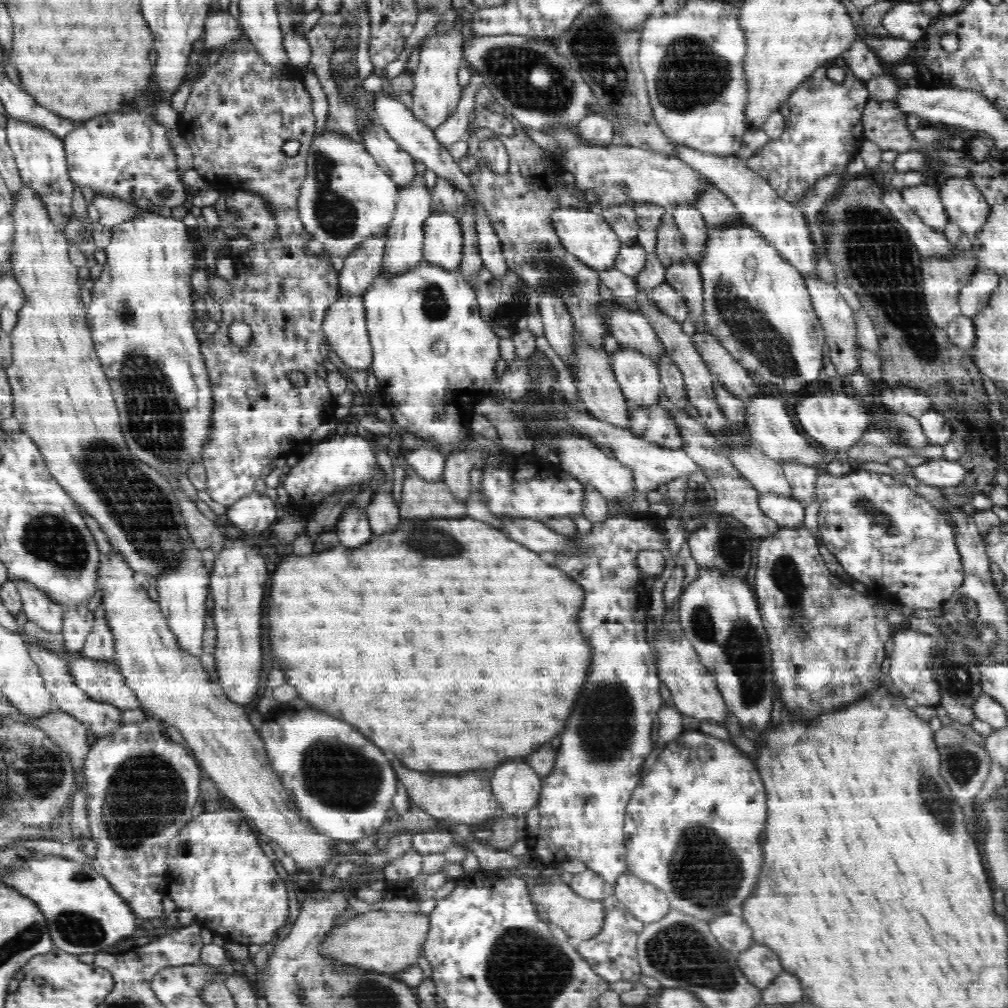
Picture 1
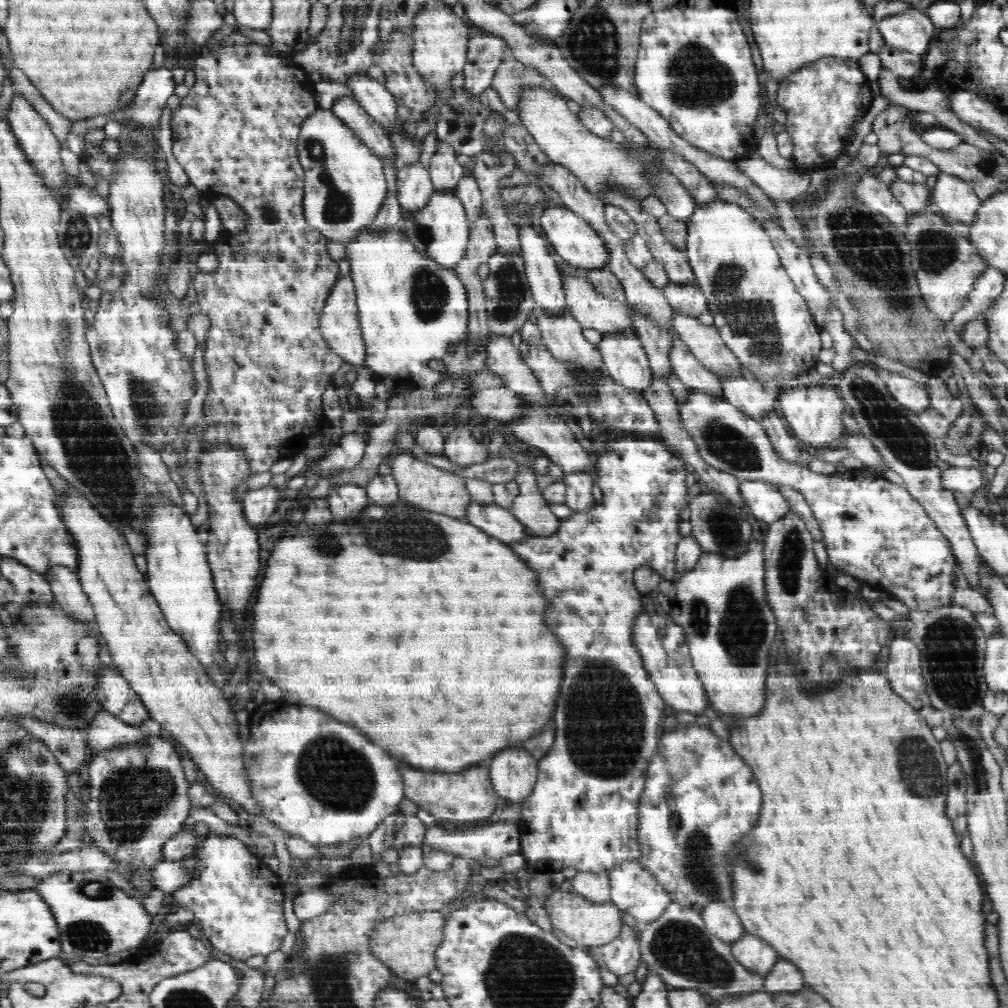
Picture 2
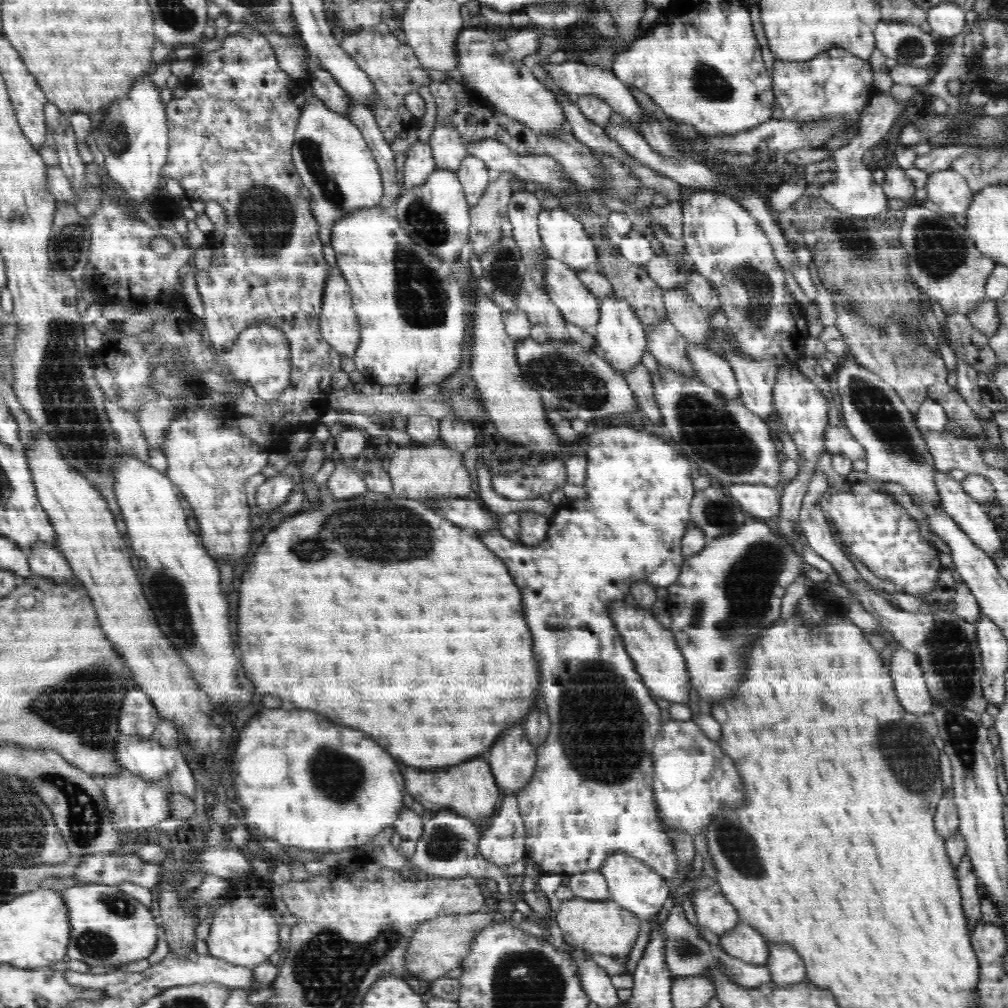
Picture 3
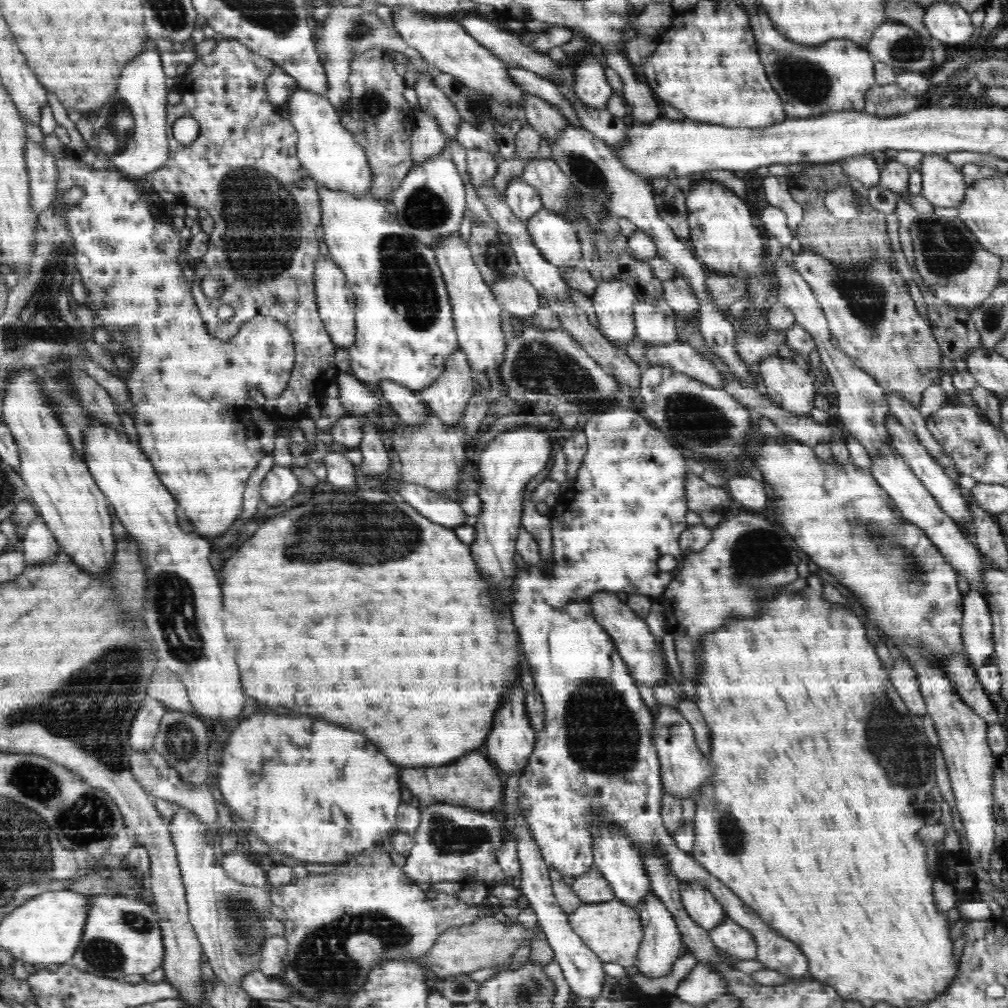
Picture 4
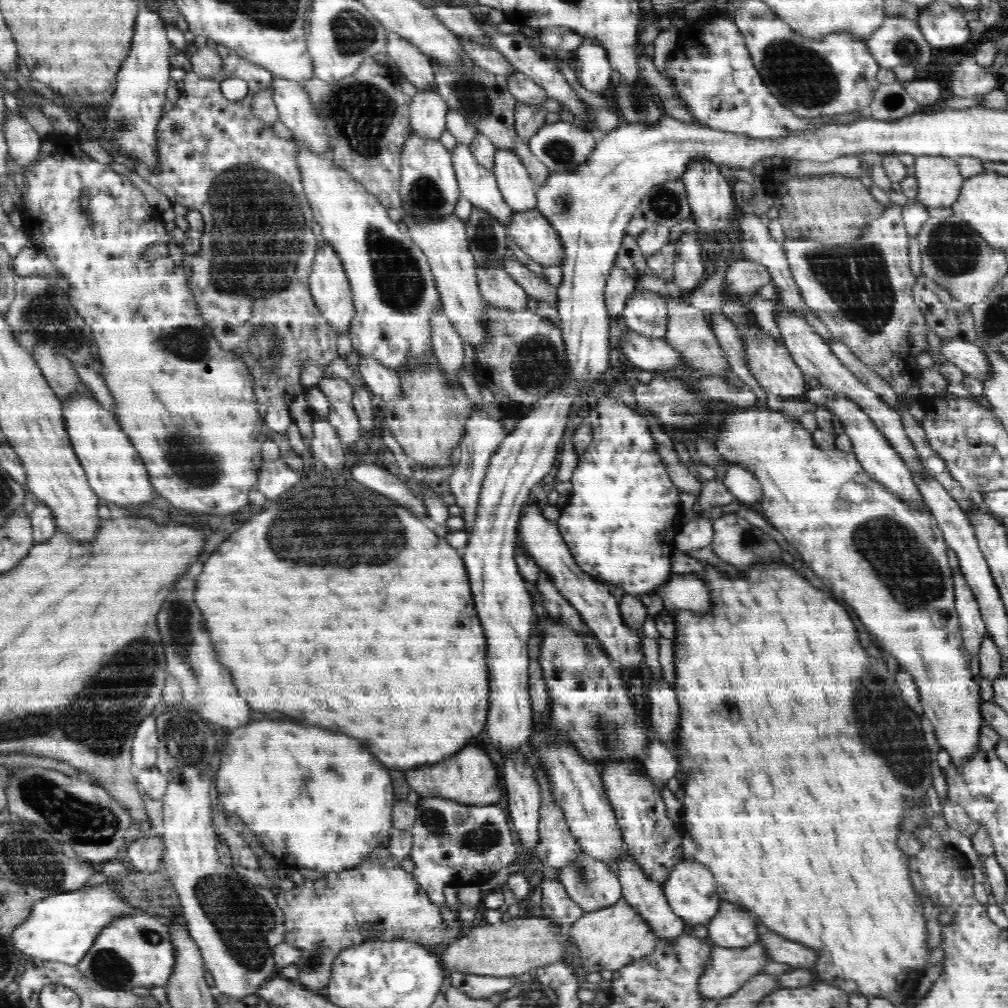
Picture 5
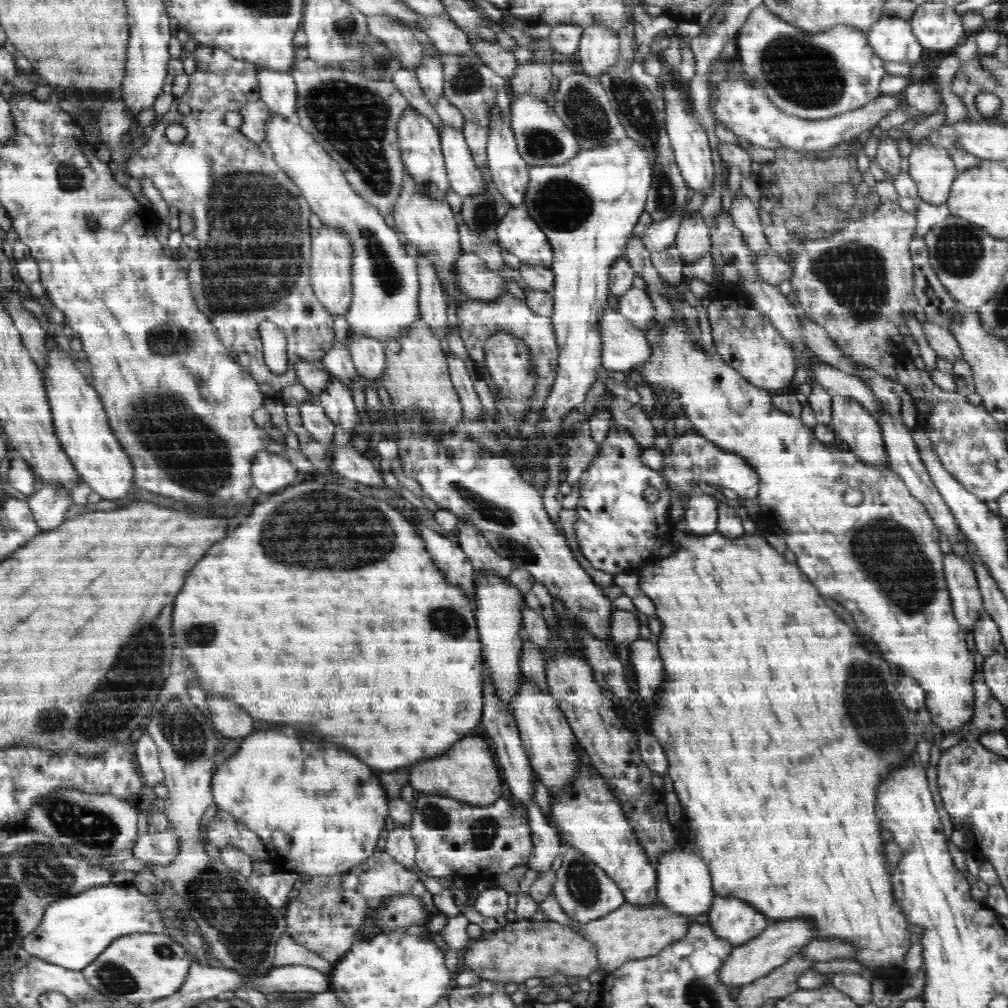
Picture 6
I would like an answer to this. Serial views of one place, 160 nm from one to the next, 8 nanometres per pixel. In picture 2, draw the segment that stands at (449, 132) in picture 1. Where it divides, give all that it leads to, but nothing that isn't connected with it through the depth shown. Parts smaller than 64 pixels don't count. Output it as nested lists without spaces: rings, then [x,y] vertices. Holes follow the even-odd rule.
[[[480,34],[469,38],[467,63],[463,68],[466,92],[479,96],[492,84],[497,65],[504,60],[508,43],[498,35]]]

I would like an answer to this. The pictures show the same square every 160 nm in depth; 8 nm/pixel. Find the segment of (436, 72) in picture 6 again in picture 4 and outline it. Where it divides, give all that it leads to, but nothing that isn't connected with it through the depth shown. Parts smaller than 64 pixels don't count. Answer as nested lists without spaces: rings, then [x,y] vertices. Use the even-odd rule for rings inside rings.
[[[418,106],[414,110],[415,127],[411,136],[414,166],[426,162],[430,156],[443,153],[447,144],[444,132],[432,116]]]

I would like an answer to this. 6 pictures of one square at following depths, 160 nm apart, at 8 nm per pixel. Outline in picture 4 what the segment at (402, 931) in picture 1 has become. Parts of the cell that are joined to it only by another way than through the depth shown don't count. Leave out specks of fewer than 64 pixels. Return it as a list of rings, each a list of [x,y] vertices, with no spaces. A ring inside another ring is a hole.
[[[478,917],[472,924],[460,928],[446,928],[436,938],[436,944],[426,952],[424,966],[432,970],[436,976],[446,978],[456,974],[469,974],[490,968],[492,964],[508,964],[508,960],[516,954],[522,944],[528,944],[536,936],[535,927],[525,928],[519,922],[504,923],[494,917]]]

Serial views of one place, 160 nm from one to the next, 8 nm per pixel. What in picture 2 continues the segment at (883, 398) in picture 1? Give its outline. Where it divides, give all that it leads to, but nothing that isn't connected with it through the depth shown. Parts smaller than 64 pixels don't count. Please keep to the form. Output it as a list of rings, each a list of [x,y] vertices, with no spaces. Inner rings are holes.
[[[887,369],[878,371],[890,394],[899,404],[917,413],[931,407],[931,399],[924,384]]]

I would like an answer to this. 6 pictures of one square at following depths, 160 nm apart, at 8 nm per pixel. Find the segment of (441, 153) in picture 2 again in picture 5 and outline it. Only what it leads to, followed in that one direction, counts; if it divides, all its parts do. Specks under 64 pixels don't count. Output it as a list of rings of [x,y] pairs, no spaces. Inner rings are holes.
[[[388,32],[385,53],[392,57],[399,70],[418,90],[436,89],[435,72],[430,58],[418,47],[395,32]]]

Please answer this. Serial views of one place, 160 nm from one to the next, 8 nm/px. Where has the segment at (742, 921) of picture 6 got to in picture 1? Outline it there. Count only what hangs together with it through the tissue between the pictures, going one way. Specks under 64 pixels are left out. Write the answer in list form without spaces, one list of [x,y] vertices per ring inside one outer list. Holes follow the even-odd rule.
[[[753,942],[750,948],[736,954],[737,963],[744,976],[764,990],[783,971],[776,952],[766,945]]]

